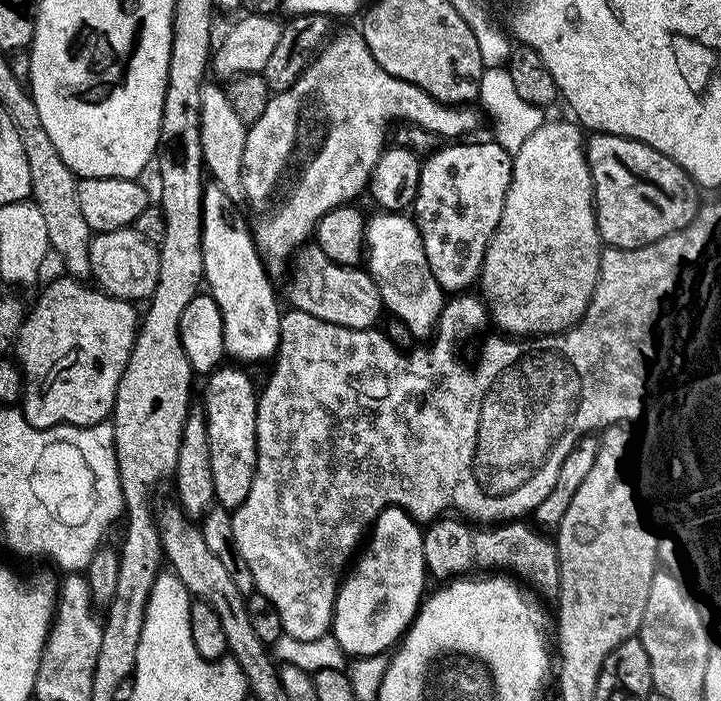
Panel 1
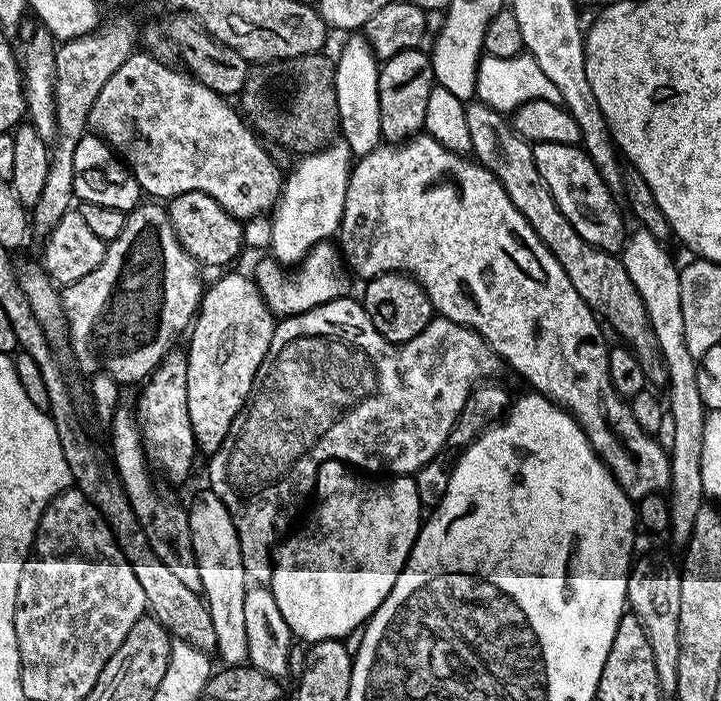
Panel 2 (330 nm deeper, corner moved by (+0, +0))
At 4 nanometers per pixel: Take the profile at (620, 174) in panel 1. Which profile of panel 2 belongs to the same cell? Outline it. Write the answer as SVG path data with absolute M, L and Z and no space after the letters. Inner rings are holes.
M542 142L532 144L532 153L534 166L538 166L538 174L542 174L542 182L546 182L558 210L562 210L570 226L578 230L578 234L587 244L601 248L609 254L619 253L626 239L625 213L622 208L620 213L620 208L612 197L615 196L613 189L609 188L600 169L594 166L583 147L562 142Z

